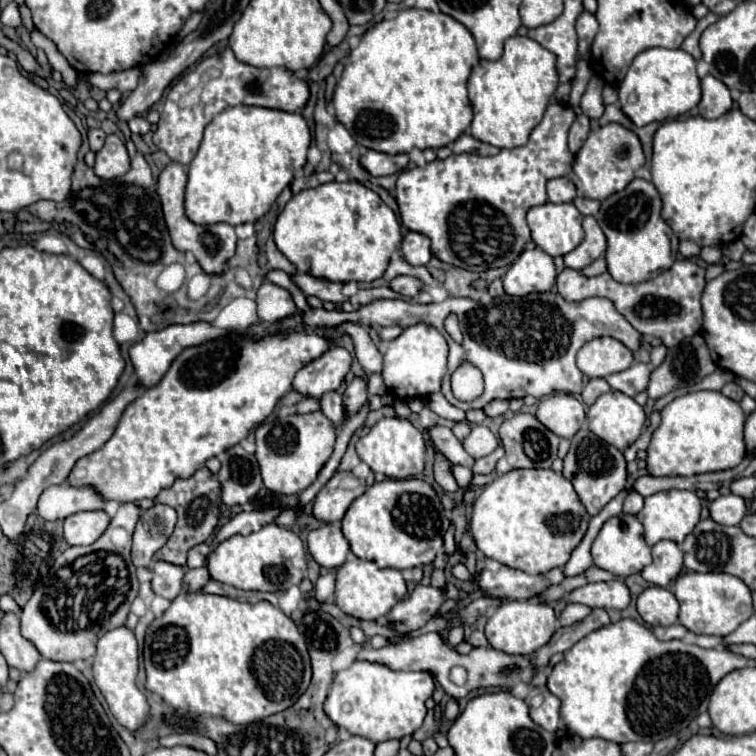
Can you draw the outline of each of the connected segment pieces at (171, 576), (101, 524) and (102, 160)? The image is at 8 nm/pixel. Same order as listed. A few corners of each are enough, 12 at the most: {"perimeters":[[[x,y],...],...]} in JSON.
{"perimeters":[[[165,561],[153,567],[151,587],[173,601],[181,593],[183,569]],[[101,509],[71,515],[63,525],[69,545],[89,545],[111,517]],[[107,135],[93,169],[101,179],[129,171],[129,155],[117,135]]]}

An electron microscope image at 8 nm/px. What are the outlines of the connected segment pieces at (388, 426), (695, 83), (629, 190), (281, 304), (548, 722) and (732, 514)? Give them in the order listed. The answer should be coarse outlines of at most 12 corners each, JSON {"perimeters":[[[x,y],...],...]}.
{"perimeters":[[[385,417],[357,441],[375,473],[405,479],[425,465],[411,421]],[[653,47],[619,85],[637,127],[679,117],[701,99],[695,61]],[[633,179],[601,203],[607,271],[619,283],[673,265],[661,197]],[[265,281],[257,315],[277,323],[297,313],[291,291]],[[541,687],[543,705],[531,707],[529,715],[537,725],[555,733],[561,715],[561,701]],[[721,495],[709,503],[719,525],[739,525],[747,505],[739,495]]]}

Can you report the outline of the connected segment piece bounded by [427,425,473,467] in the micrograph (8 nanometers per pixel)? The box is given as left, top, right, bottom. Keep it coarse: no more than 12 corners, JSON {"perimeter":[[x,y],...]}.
{"perimeter":[[433,425],[427,429],[433,447],[453,465],[471,467],[451,429]]}

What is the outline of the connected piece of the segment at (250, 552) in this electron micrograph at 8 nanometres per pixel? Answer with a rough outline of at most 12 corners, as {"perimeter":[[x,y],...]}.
{"perimeter":[[269,523],[207,555],[211,579],[243,591],[287,591],[307,555]]}

